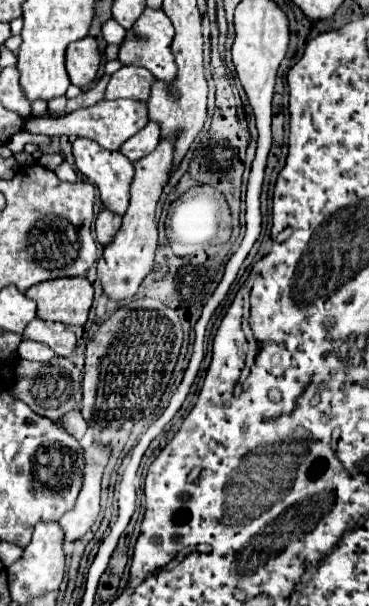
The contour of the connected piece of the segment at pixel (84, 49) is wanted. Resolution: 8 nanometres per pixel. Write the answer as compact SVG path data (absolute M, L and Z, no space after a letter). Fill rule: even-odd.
M85 36L81 40L75 40L67 46L65 52L65 68L71 78L71 84L85 88L95 80L97 68L99 68L101 56L95 38Z

